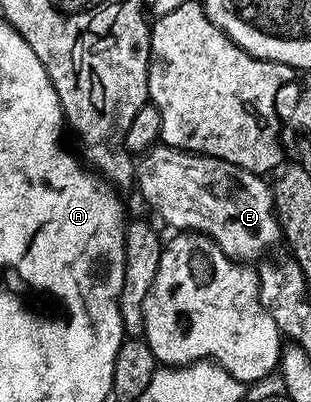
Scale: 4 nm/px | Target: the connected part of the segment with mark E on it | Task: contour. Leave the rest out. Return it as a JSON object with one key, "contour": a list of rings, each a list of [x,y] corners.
{"contour":[[[160,143],[139,158],[135,184],[138,189],[140,185],[140,193],[148,200],[149,207],[166,224],[173,225],[173,230],[202,233],[215,245],[222,247],[227,257],[235,257],[245,263],[256,263],[267,254],[264,253],[267,249],[274,248],[282,241],[280,220],[276,218],[276,202],[272,200],[269,182],[264,181],[267,180],[263,176],[239,169],[229,161],[189,153]]]}

